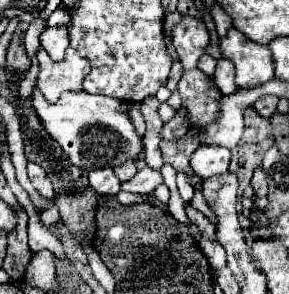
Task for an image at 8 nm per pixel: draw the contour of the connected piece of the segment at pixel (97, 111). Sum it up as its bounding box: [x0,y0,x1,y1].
[31,88,143,172]

